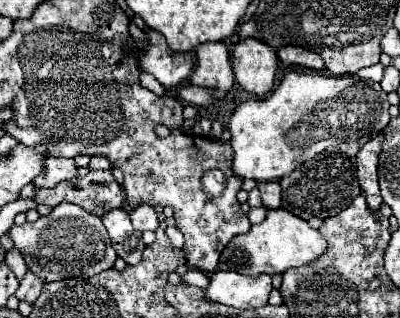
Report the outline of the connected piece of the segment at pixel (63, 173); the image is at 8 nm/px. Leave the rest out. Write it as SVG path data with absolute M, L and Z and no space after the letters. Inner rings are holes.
M49 157L47 165L43 169L43 173L33 181L37 187L55 187L61 181L73 179L79 175L79 167L75 165L73 159L65 159L65 157Z

